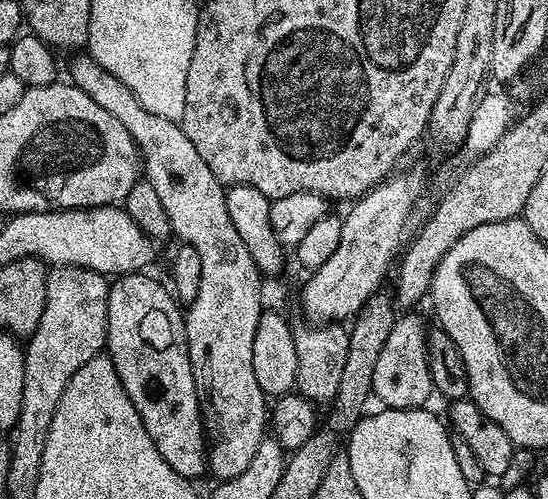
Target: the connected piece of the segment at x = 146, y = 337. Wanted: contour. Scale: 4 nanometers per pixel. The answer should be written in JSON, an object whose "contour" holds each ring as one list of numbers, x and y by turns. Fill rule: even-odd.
{"contour":[[130,272,128,276,110,281,105,352,113,362,115,376,121,378,121,386,125,386,125,394,129,394,133,406,137,406,137,414,141,414,141,422,145,422,145,430,149,430,149,438,153,438,157,454,161,454,164,464,170,466,171,471,180,478,195,482,202,472,208,471,209,441,203,427,203,416,199,412,199,395,189,362,187,322,168,285,158,284,153,277,147,275,151,274]]}

